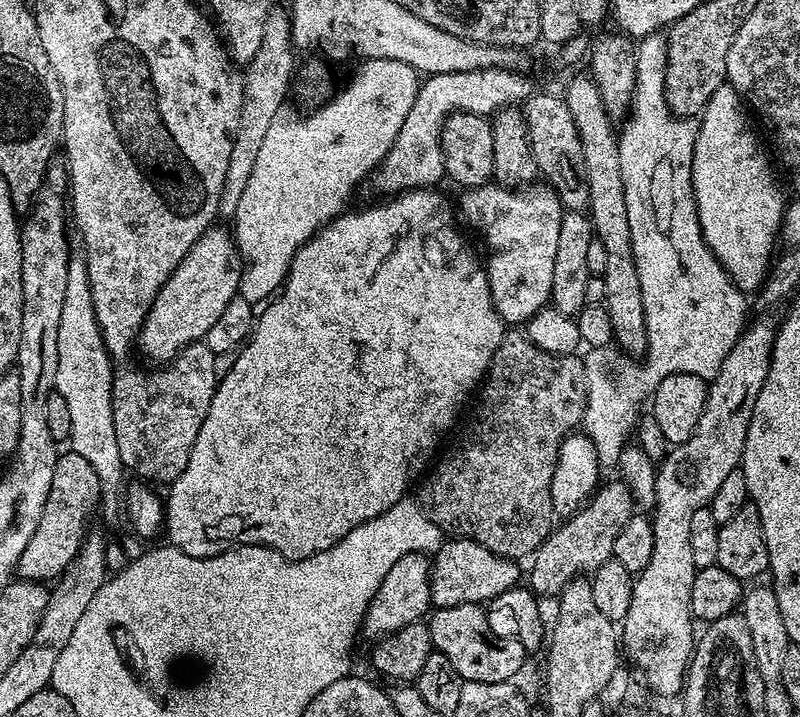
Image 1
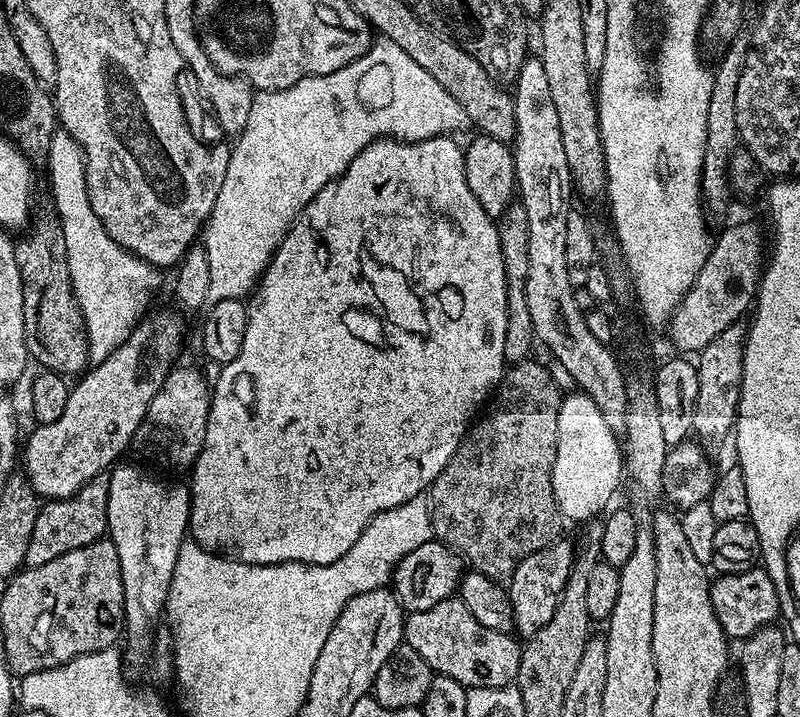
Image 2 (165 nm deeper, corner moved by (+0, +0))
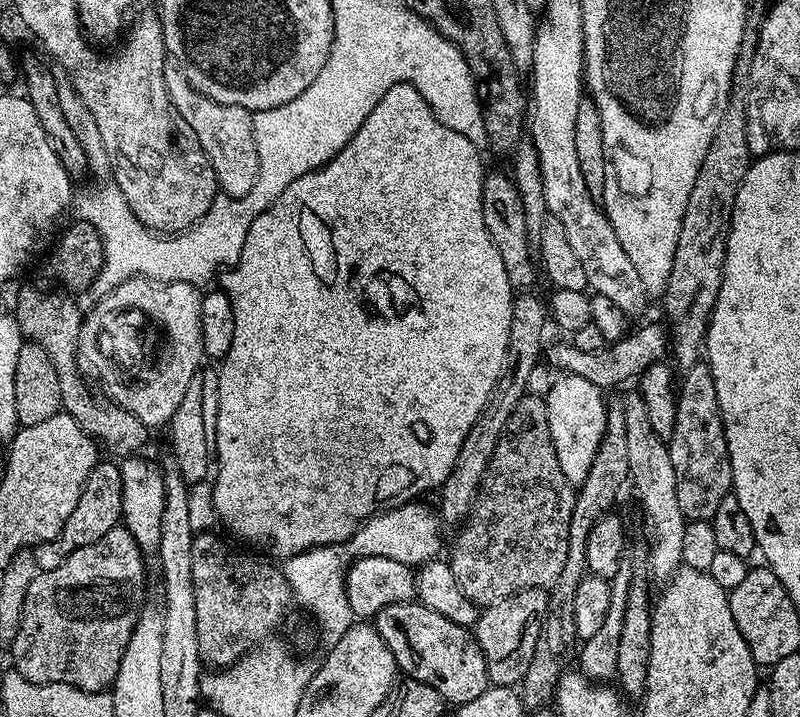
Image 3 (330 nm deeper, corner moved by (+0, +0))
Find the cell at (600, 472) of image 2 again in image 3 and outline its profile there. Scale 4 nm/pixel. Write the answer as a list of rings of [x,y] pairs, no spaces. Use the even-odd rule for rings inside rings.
[[[564,374],[557,377],[545,400],[551,440],[554,442],[562,474],[573,486],[579,486],[585,480],[586,474],[589,473],[590,463],[597,454],[602,434],[605,432],[605,414],[607,412],[605,393],[603,389],[594,386],[586,378]]]

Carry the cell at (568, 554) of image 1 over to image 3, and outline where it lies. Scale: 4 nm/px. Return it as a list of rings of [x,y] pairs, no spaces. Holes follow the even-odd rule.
[[[524,588],[481,611],[474,625],[474,635],[486,658],[489,685],[511,688],[523,680],[526,670],[530,670],[530,658],[538,634],[544,628],[549,607],[550,596],[545,589]]]

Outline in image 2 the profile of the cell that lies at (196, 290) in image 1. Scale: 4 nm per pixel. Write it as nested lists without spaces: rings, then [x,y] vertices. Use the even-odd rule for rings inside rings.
[[[164,312],[153,320],[148,319],[141,319],[126,342],[122,342],[122,346],[118,346],[118,350],[114,350],[110,358],[89,367],[71,385],[66,398],[66,410],[62,410],[62,418],[58,418],[58,422],[33,427],[33,432],[28,436],[28,445],[25,448],[23,445],[22,448],[22,472],[32,483],[37,497],[45,501],[70,498],[97,474],[111,469],[123,457],[120,455],[130,448],[138,426],[142,426],[142,418],[146,418],[146,410],[150,410],[150,402],[167,378],[169,365],[173,363],[171,360],[179,354],[180,343],[184,340],[184,324],[174,313]],[[144,356],[148,360],[157,360],[160,364],[144,364]]]

